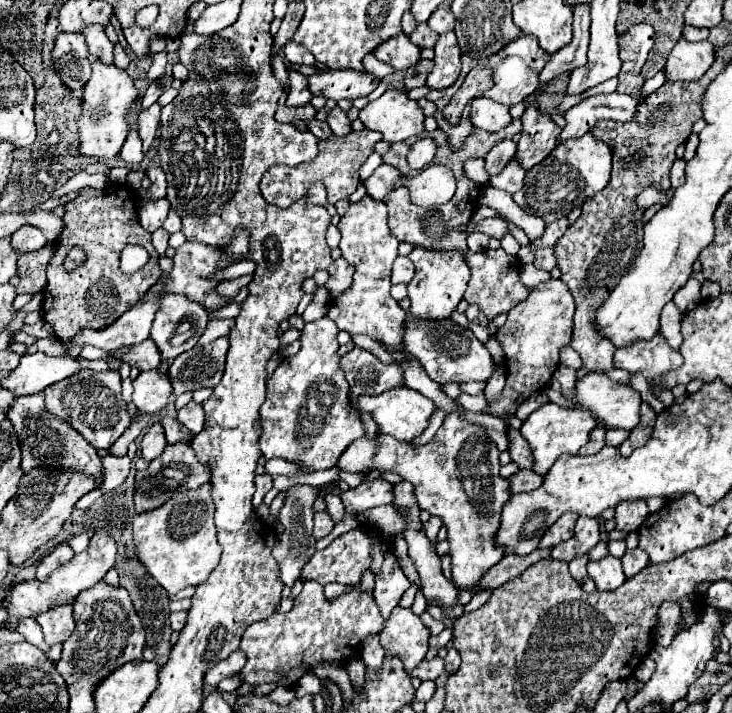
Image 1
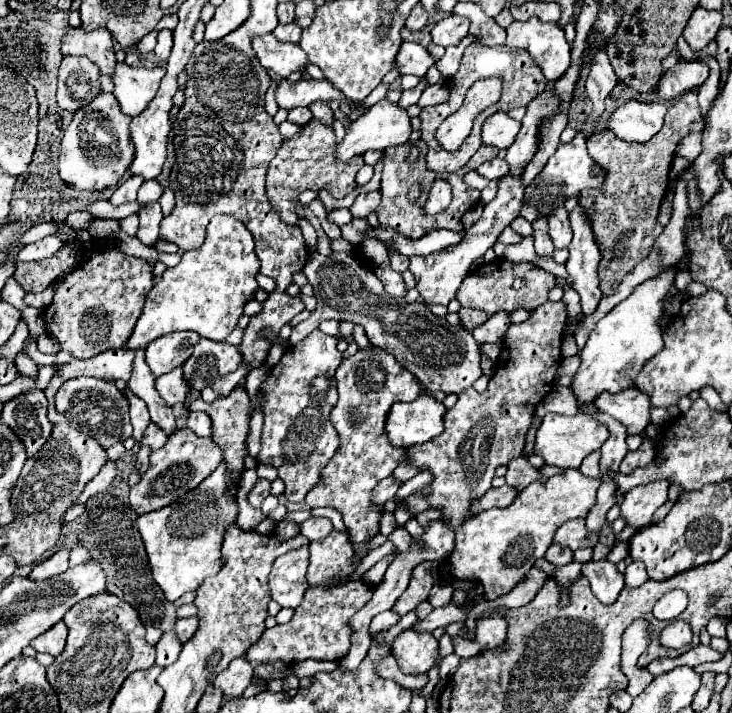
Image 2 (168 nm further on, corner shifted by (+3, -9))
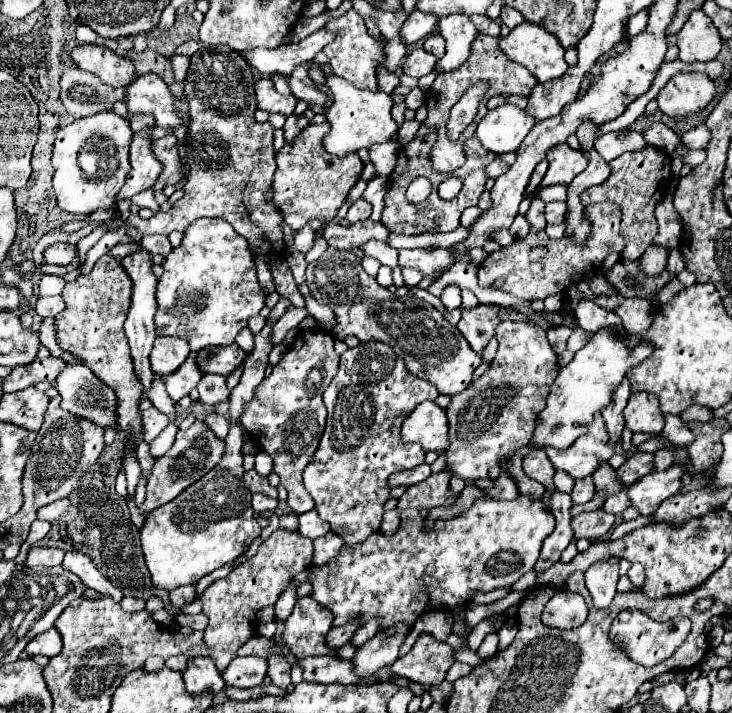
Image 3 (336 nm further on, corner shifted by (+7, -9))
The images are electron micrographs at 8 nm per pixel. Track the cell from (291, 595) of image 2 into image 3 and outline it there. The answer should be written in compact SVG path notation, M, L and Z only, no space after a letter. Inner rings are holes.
M290 581L288 589L280 595L280 599L274 605L276 607L276 619L286 621L294 609L294 605L296 605L296 585L294 585L294 581Z

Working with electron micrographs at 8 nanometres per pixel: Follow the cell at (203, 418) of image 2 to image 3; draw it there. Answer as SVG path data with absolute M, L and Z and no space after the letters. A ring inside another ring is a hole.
M212 413L212 415L208 415L206 419L204 419L206 423L208 423L208 427L220 437L220 439L224 439L226 435L228 435L228 419L226 417L222 417L222 415L218 415L218 413Z

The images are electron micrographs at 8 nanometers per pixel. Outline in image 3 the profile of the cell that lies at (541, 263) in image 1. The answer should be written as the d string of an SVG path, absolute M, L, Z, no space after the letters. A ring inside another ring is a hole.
M538 197L532 199L532 205L530 205L528 213L526 213L526 219L530 221L534 233L538 233L538 231L542 231L542 229L546 227L546 219L544 219L544 201L542 201L542 199L538 199Z

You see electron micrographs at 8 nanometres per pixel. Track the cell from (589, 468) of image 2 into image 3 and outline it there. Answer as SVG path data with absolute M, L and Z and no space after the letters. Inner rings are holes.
M584 477L584 479L578 479L572 493L570 493L574 505L578 503L588 503L592 497L594 497L594 479L592 477Z

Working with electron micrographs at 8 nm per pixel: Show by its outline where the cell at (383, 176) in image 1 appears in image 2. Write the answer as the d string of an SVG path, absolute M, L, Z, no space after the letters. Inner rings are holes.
M370 191L370 193L358 195L350 211L354 217L368 217L370 213L376 211L378 205L380 205L380 191Z

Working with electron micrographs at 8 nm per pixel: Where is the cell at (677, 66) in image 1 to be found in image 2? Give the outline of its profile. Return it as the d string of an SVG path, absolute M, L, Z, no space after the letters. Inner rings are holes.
M678 61L678 65L674 69L668 69L660 83L658 83L658 91L656 95L664 101L674 101L678 99L682 93L700 87L706 79L708 79L708 65L704 61Z

